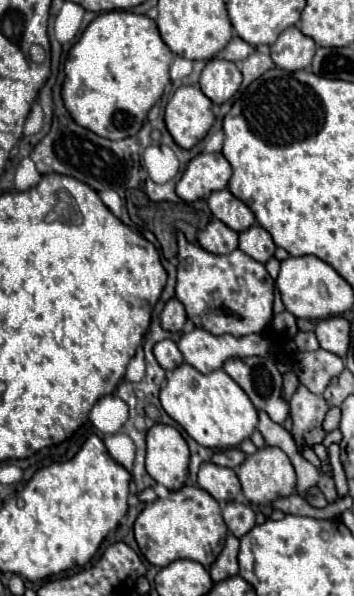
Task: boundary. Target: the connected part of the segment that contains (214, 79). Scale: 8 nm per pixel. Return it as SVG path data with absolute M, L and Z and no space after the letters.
M213 58L205 64L199 78L199 86L203 94L213 100L213 104L223 104L239 90L241 72L233 62Z

